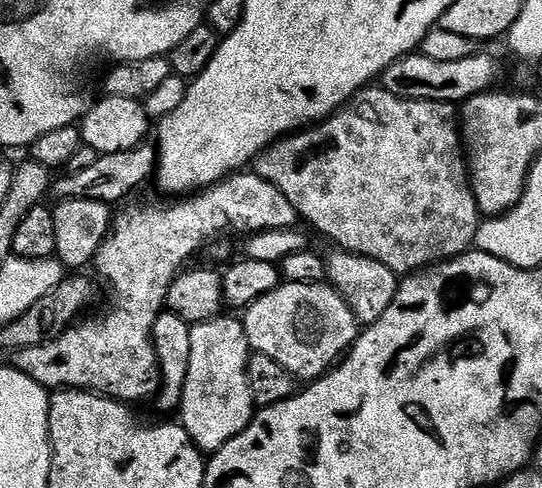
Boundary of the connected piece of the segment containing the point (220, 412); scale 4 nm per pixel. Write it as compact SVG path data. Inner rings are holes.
M218 315L210 321L196 322L191 328L191 359L187 367L187 379L181 392L179 406L180 424L193 436L198 449L212 455L223 448L235 435L239 435L250 425L255 416L253 387L249 381L249 358L251 346L245 334L245 322L233 317Z

